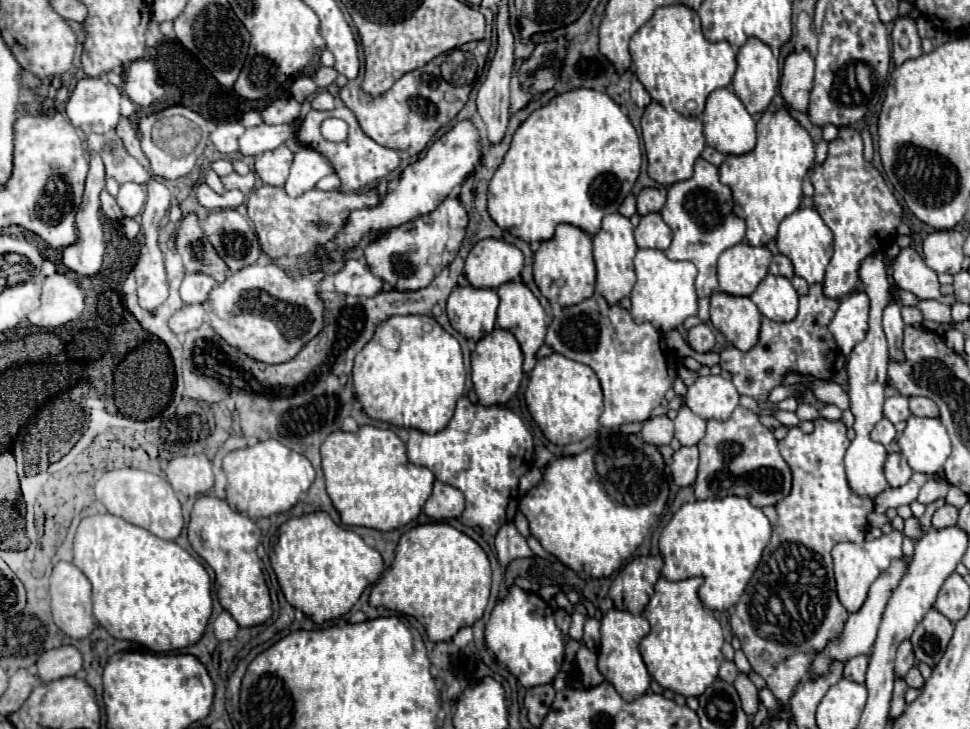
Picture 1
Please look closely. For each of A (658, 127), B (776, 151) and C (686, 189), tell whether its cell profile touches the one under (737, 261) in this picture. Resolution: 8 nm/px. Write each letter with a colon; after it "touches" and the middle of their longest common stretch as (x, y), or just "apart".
A: apart
B: touches (755, 245)
C: touches (718, 259)

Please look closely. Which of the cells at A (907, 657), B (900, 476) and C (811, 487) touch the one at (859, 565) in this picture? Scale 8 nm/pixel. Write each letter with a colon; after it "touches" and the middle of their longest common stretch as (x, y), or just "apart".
A: apart
B: apart
C: touches (833, 571)

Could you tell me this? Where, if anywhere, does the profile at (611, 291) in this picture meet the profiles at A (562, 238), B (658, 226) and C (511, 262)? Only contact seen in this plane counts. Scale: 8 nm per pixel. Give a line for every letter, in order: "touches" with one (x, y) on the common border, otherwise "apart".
A: touches (594, 265)
B: touches (634, 239)
C: apart

